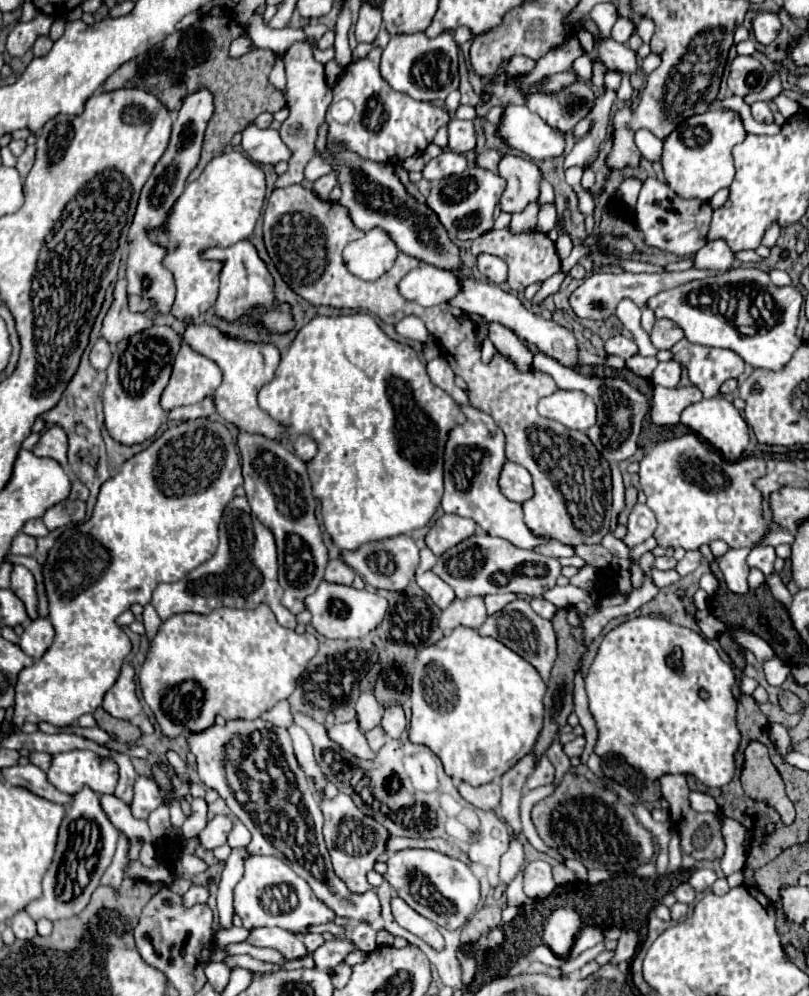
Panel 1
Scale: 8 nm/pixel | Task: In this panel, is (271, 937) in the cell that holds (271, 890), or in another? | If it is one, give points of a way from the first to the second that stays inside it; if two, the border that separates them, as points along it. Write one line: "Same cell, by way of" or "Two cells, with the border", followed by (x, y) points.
Two cells, with the border (251, 930), (254, 928), (261, 927), (278, 927), (283, 928), (288, 932), (296, 933), (297, 935), (301, 934)

